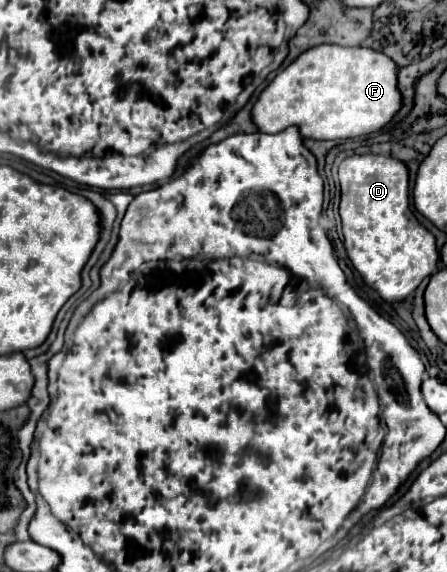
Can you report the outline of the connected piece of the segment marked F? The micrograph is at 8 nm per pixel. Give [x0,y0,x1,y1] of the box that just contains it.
[252,44,402,140]

